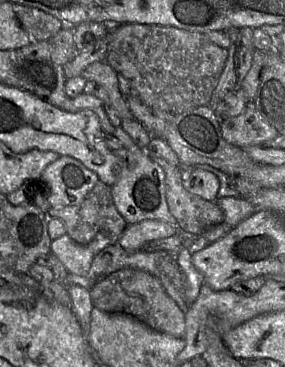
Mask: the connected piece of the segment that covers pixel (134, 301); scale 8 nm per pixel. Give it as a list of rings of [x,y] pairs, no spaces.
[[[130,268],[116,271],[96,283],[90,289],[90,295],[95,308],[133,316],[150,328],[176,338],[185,336],[185,313],[167,294],[161,280],[148,272]]]

